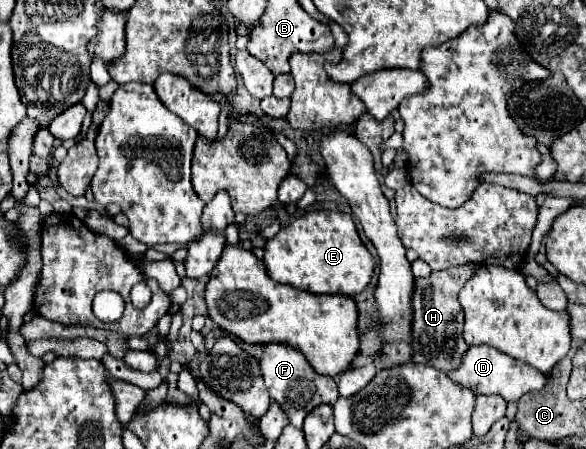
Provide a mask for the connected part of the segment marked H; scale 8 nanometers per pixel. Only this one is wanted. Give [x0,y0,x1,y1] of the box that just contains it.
[413,265,477,373]

